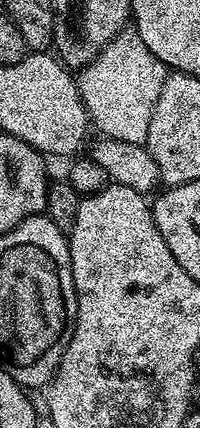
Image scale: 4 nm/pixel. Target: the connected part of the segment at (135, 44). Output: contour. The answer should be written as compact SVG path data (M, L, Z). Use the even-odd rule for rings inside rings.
M123 30L94 63L77 73L78 94L87 108L91 125L102 131L103 137L120 142L145 145L148 126L164 86L168 69L138 36L137 31Z

